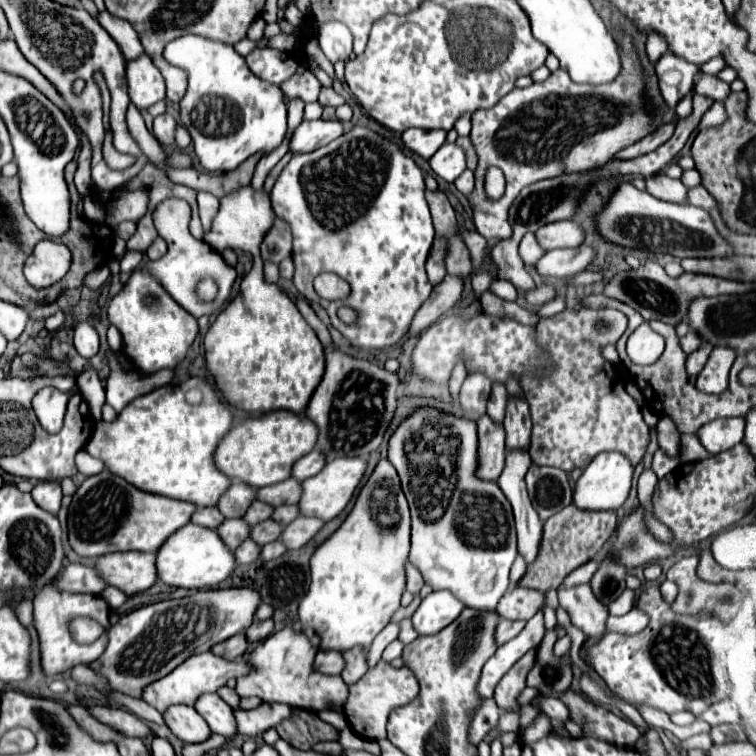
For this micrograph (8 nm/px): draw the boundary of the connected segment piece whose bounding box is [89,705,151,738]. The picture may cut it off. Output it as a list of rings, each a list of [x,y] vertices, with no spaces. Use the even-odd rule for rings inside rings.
[[[110,705],[89,707],[90,713],[101,723],[119,730],[129,737],[144,738],[151,734],[147,725],[128,711],[114,708]]]

